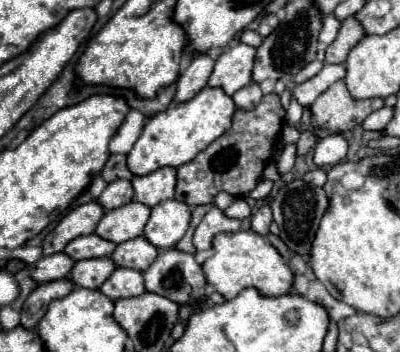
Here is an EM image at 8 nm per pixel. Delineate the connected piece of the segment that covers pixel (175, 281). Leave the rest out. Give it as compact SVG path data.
M167 250L143 272L147 292L165 296L179 306L207 300L207 282L191 254Z

